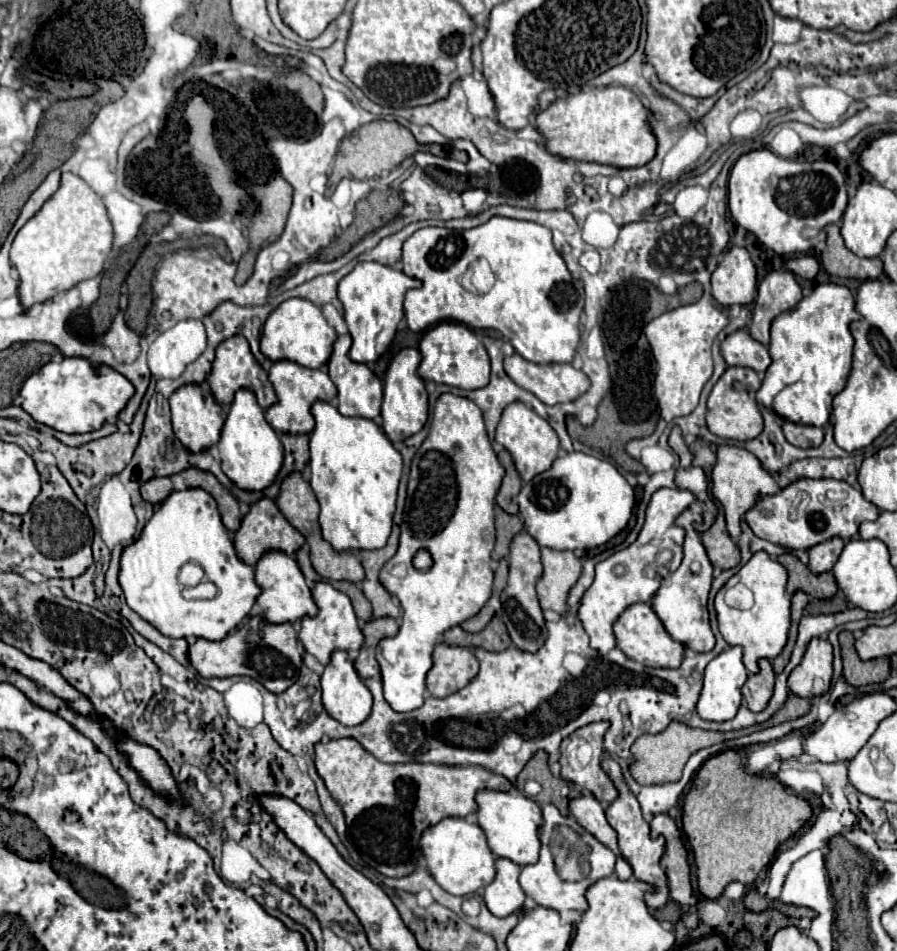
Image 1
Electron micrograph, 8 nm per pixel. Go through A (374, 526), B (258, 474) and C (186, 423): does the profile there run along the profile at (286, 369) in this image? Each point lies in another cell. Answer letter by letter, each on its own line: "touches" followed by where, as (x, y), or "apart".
A: touches (313, 416)
B: touches (270, 424)
C: apart

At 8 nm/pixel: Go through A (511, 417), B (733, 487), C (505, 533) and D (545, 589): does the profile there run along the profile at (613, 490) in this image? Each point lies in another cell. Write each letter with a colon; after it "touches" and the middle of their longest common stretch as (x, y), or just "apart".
A: touches (543, 471)
B: apart
C: touches (521, 520)
D: touches (559, 549)

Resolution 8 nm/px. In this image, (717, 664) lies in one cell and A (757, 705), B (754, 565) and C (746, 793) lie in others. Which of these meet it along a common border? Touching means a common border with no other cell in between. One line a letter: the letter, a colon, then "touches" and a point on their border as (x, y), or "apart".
A: touches (741, 689)
B: touches (742, 656)
C: apart

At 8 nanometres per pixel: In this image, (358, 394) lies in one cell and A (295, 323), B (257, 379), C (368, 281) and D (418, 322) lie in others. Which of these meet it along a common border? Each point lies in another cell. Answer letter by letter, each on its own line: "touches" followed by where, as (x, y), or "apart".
A: touches (331, 353)
B: apart
C: touches (349, 352)
D: apart

